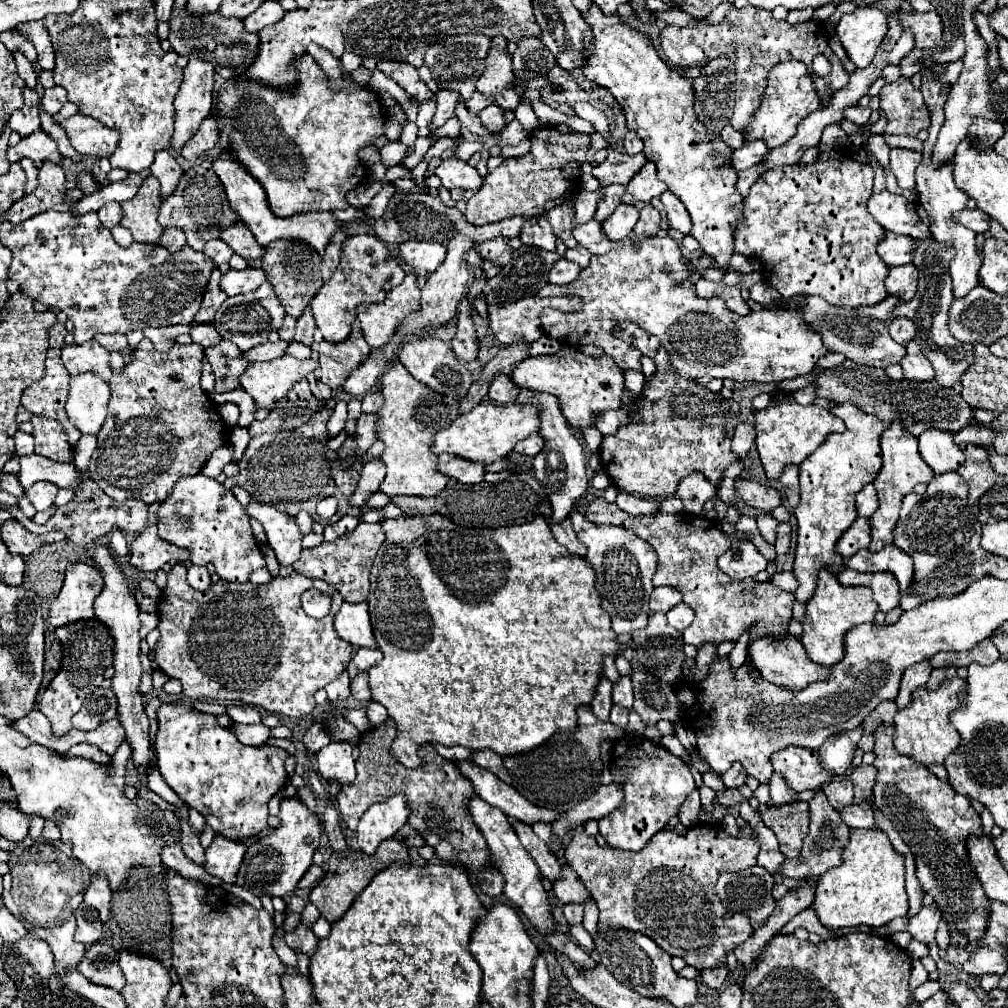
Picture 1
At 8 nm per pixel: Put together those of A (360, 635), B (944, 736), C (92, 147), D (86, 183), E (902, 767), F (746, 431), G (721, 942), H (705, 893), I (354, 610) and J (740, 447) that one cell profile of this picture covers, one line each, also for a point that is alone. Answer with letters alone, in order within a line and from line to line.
A I
B
C
D
E
F J
G H

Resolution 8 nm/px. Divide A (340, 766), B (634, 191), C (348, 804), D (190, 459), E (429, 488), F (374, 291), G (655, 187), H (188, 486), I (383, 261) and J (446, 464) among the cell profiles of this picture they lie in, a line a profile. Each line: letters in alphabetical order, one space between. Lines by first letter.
A
B G
C
D
E
F I
H
J

